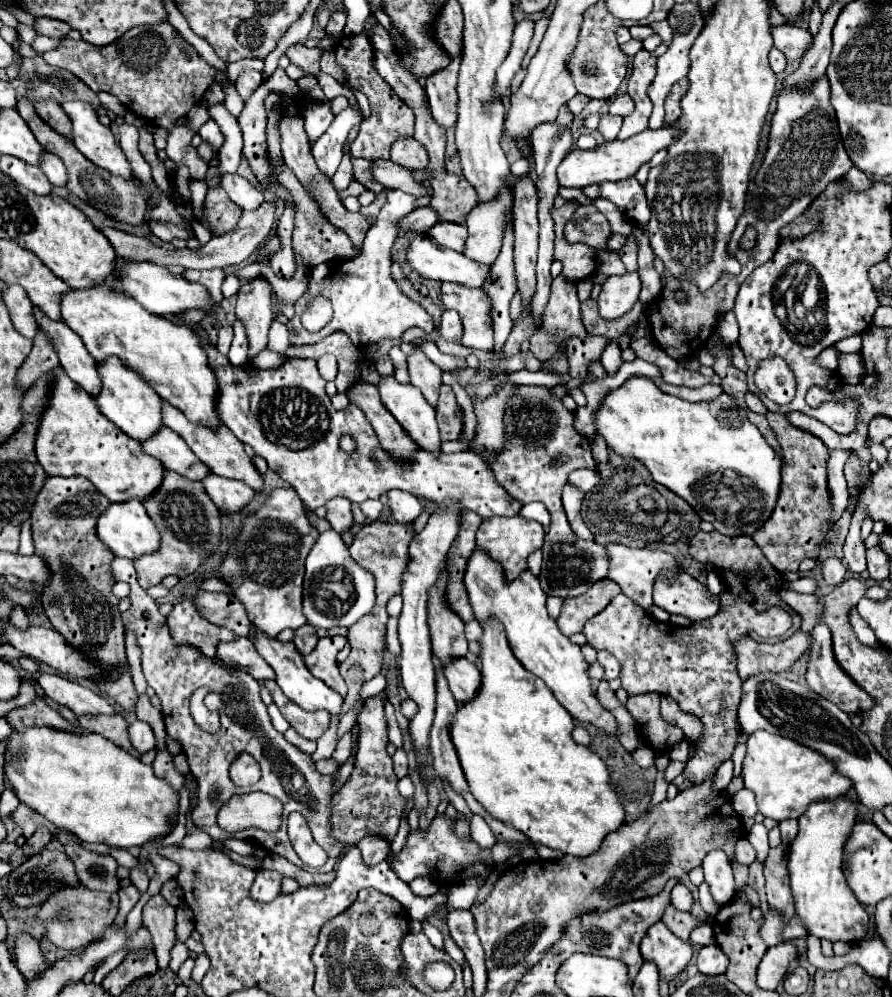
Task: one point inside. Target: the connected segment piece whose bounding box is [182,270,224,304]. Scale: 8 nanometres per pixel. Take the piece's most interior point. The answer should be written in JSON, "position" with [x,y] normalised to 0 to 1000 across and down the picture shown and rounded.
{"position":[238,280]}

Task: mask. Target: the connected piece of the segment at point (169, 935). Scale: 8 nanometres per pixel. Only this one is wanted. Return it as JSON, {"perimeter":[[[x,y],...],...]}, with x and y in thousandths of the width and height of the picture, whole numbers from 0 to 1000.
{"perimeter":[[[175,897],[161,909],[161,917],[159,917],[161,929],[170,937],[170,947],[173,947],[175,961],[177,961],[177,971],[182,971],[182,973],[188,971],[191,953],[197,945],[195,915],[197,915],[197,911],[193,911],[184,901],[179,901],[179,897]]]}

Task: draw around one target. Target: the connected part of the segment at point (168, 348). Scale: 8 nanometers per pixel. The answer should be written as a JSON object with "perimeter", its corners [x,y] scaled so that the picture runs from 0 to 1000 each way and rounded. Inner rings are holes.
{"perimeter":[[[114,285],[114,287],[105,287],[105,289],[96,289],[96,291],[81,291],[70,299],[70,317],[72,323],[92,339],[96,351],[103,355],[103,359],[108,363],[117,363],[123,357],[135,359],[135,363],[139,367],[143,367],[146,371],[155,373],[159,377],[159,381],[164,385],[168,385],[168,389],[188,405],[193,405],[195,409],[200,409],[202,413],[206,413],[206,417],[213,423],[220,425],[229,425],[233,429],[247,429],[251,423],[247,421],[244,413],[242,413],[242,403],[244,403],[244,381],[238,373],[238,369],[233,367],[233,355],[226,349],[222,335],[217,335],[217,331],[213,331],[211,327],[197,327],[175,315],[164,313],[152,301],[143,299],[141,295]]]}

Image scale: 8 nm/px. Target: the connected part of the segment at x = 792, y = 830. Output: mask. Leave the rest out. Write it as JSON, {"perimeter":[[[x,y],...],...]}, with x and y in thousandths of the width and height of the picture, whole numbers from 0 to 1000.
{"perimeter":[[[879,822],[879,824],[872,826],[872,830],[877,835],[877,847],[883,849],[890,843],[892,835],[895,835],[895,822]]]}

